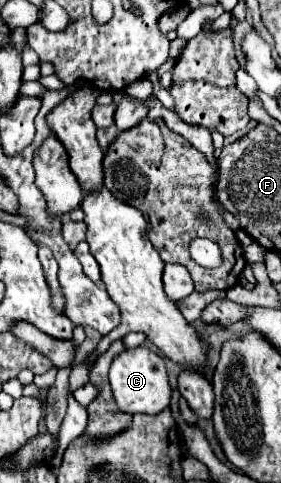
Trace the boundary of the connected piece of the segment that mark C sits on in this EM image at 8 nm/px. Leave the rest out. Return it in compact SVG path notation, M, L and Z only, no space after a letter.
M147 347L127 349L119 357L115 357L115 363L111 365L111 371L109 371L109 379L111 379L115 401L119 409L125 413L157 415L163 409L167 409L171 403L171 385L169 385L163 357L159 357Z

